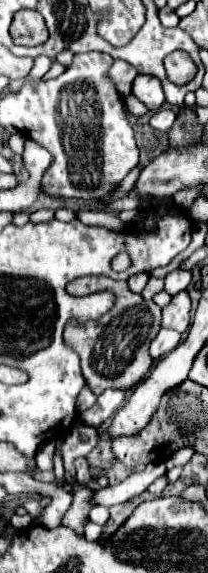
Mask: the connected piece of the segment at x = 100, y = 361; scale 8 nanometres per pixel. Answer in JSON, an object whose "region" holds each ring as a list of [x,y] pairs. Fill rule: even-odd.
{"region":[[[81,277],[67,285],[67,293],[73,297],[103,291],[111,291],[115,295],[113,307],[99,319],[71,319],[63,331],[63,339],[71,349],[77,351],[85,383],[95,395],[101,395],[109,387],[129,389],[147,375],[153,363],[153,359],[149,357],[149,341],[153,341],[153,337],[159,333],[161,323],[161,307],[153,301],[145,301],[139,293],[127,289],[127,281],[115,281],[107,277]]]}

